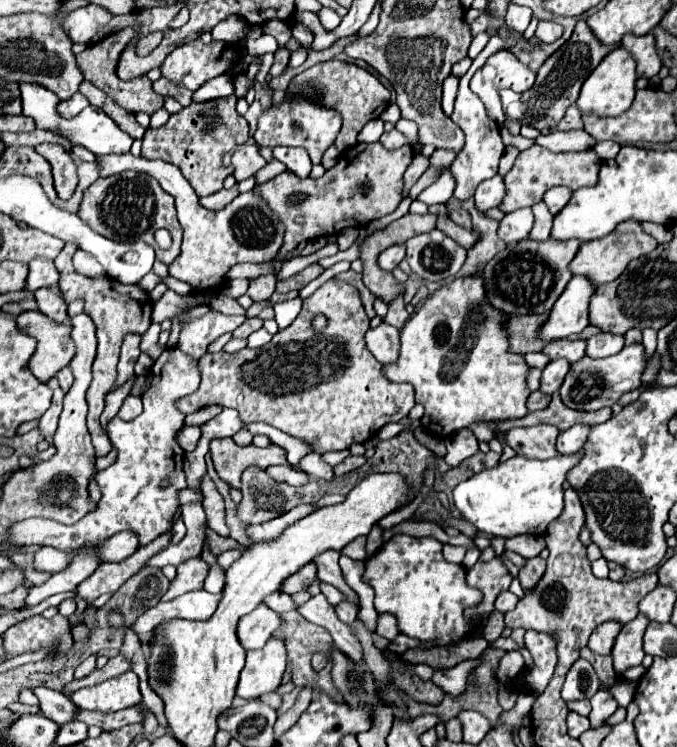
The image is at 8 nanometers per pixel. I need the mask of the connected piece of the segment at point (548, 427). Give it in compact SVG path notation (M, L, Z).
M538 424L532 428L510 428L508 432L500 432L496 438L502 444L508 444L518 456L548 460L558 456L556 438L560 430L552 424Z

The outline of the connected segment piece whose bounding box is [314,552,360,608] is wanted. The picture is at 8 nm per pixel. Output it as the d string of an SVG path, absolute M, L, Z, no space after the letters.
M322 552L322 556L318 556L316 566L318 566L318 578L336 586L344 596L346 596L346 602L352 602L360 608L360 598L358 594L346 584L344 576L342 576L342 570L338 566L338 558L340 558L340 552Z

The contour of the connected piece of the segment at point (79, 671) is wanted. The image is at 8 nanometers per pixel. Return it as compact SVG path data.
M88 656L88 658L76 668L74 678L84 678L84 676L88 676L94 668L96 668L96 656Z

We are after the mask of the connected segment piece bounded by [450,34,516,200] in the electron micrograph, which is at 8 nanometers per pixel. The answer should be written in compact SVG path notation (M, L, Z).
M498 34L492 36L490 42L486 44L486 48L474 58L470 70L460 78L460 88L458 88L458 96L456 96L456 106L454 106L454 112L452 112L452 116L450 116L452 122L456 122L456 124L464 130L464 134L466 134L466 144L464 144L462 152L456 156L456 160L454 160L452 166L450 166L450 172L452 172L454 180L456 180L456 188L454 188L453 196L459 200L472 198L474 192L476 192L476 188L478 188L478 184L484 182L484 180L488 180L488 178L492 178L492 176L498 172L498 162L500 162L500 156L504 154L504 148L506 148L504 142L502 142L502 138L500 138L498 124L494 124L494 122L488 118L488 114L486 114L486 110L484 110L484 104L478 100L478 96L474 96L474 94L470 92L468 82L470 82L472 74L474 74L478 68L484 66L484 62L488 60L490 54L494 54L496 50L508 50L514 42L516 42L514 36L512 36L510 40L502 40Z

